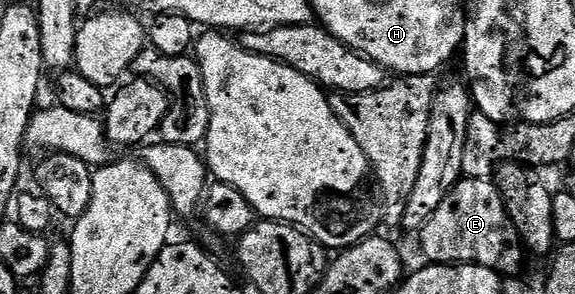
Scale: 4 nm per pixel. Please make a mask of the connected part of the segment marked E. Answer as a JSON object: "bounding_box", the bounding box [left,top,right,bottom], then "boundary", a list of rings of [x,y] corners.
{"bounding_box":[421,179,525,277],"boundary":[[[460,179],[459,183],[441,201],[437,213],[429,217],[421,232],[423,238],[423,255],[431,265],[474,265],[488,267],[490,271],[498,271],[504,277],[518,276],[523,267],[525,248],[519,241],[519,234],[507,215],[507,207],[503,203],[501,193],[491,179]]]}

